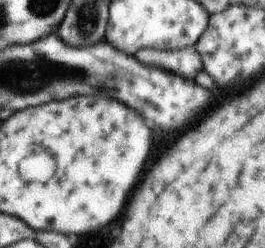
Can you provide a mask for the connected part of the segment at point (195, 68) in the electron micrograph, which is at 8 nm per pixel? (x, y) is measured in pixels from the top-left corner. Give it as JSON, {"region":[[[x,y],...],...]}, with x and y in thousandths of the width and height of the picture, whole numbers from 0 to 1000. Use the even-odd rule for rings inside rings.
{"region":[[[736,185],[683,202],[589,206],[574,194],[513,218],[513,238],[536,246],[558,270],[604,270],[619,286],[645,286],[694,310],[728,319],[766,282],[766,254]],[[566,214],[566,222],[558,222]]]}

